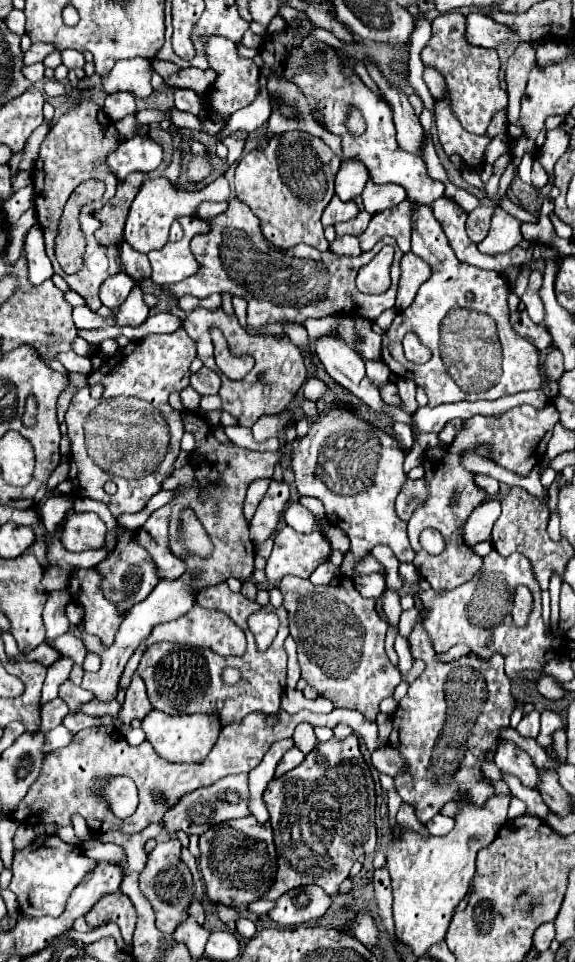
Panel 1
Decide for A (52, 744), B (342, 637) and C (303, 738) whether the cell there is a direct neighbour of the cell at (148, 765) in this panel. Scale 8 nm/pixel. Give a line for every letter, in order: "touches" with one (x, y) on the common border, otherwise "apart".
A: touches (61, 747)
B: touches (356, 710)
C: touches (301, 723)

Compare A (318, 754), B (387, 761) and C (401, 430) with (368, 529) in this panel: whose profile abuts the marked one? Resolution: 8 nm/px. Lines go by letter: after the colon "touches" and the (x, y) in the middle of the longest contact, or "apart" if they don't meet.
A: apart
B: apart
C: touches (400, 442)

